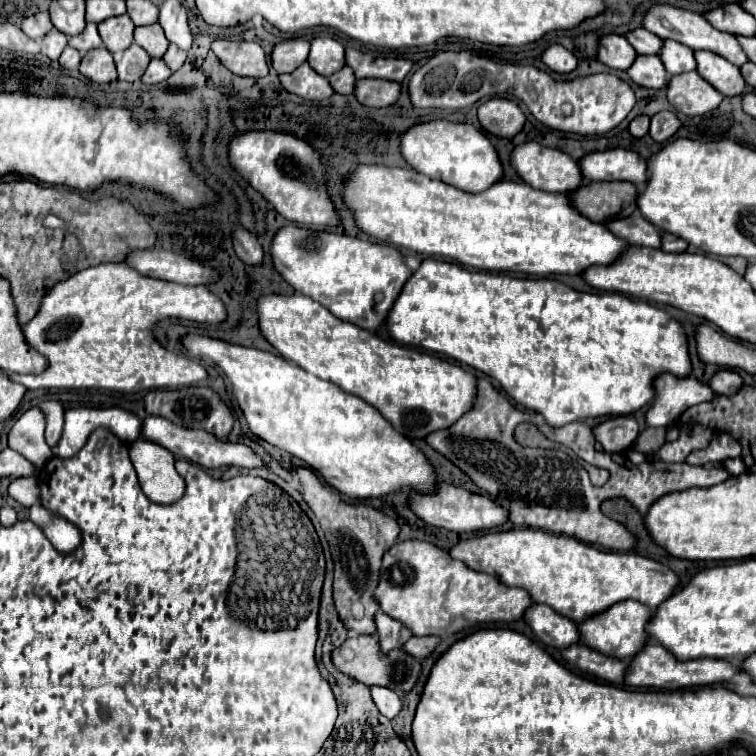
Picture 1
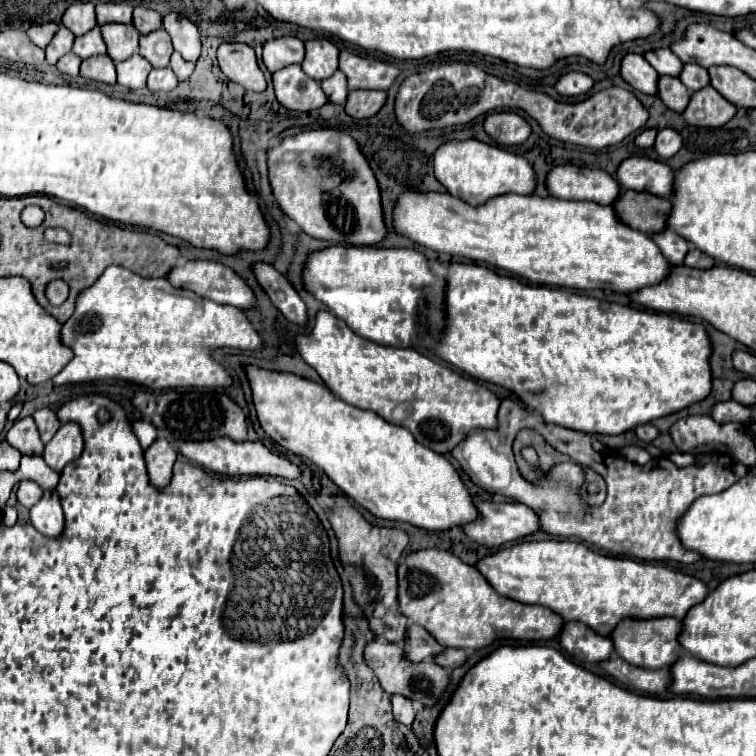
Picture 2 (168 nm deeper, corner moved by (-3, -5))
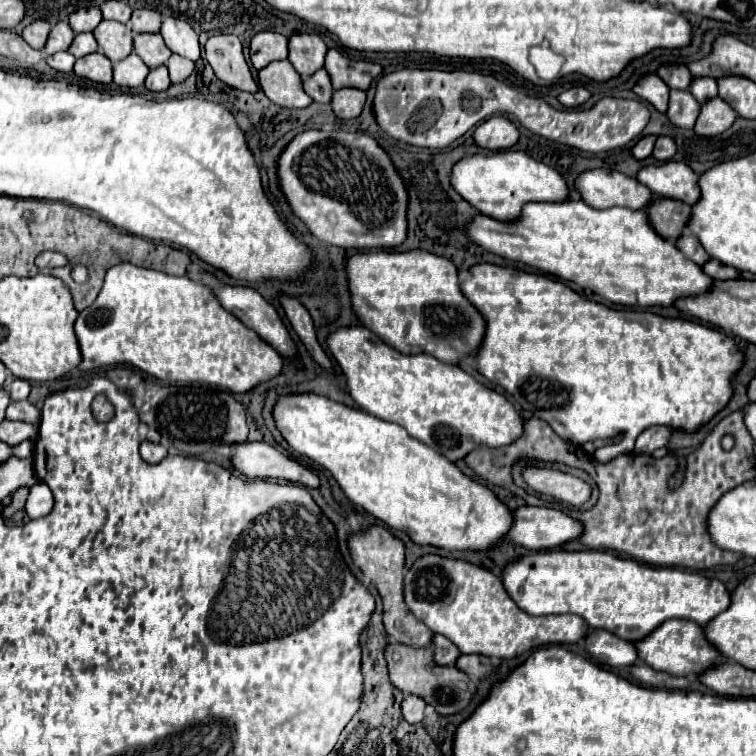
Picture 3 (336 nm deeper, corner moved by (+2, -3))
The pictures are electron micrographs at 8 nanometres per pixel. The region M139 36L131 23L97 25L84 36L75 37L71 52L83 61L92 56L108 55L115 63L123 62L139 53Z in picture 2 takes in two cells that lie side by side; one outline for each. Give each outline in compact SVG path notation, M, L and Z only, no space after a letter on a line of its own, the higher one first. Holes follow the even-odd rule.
M108 23L100 26L100 29L107 47L107 55L115 63L123 62L133 54L139 53L141 34L133 24Z
M100 25L86 32L84 36L75 37L71 52L83 61L92 56L107 55L107 47L101 34Z

